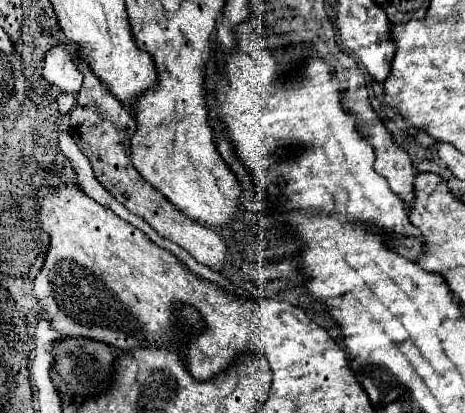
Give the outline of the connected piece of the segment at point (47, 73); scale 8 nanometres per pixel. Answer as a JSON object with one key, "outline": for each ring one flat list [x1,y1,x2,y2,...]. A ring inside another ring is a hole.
{"outline":[[58,43,52,47,44,59,40,75,42,79,54,89,62,93,78,93,82,87,82,75,72,63,72,55,78,55,76,45,62,45]]}

